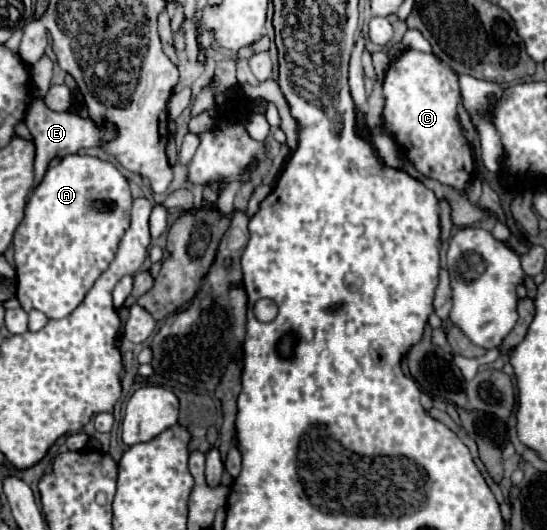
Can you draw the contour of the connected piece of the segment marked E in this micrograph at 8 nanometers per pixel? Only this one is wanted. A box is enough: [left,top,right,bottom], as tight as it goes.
[23,98,115,188]

